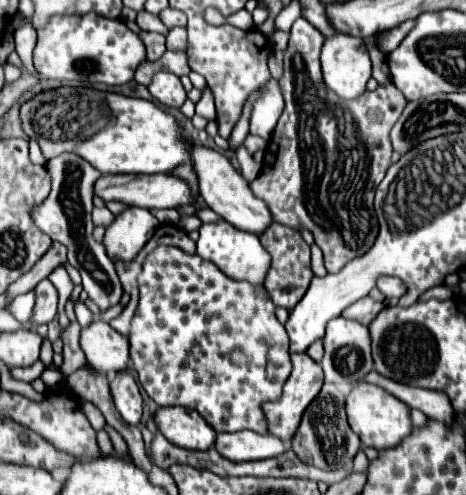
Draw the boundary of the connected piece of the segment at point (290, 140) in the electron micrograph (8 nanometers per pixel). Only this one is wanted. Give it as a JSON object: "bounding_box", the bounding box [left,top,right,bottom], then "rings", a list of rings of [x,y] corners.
{"bounding_box":[251,18,407,272],"rings":[[[297,18],[297,20],[293,22],[293,26],[291,26],[291,40],[289,40],[289,46],[287,46],[287,50],[285,50],[285,74],[283,74],[283,78],[279,80],[279,88],[281,88],[281,94],[283,94],[283,100],[285,100],[285,110],[283,110],[283,114],[281,114],[281,118],[279,118],[279,122],[277,122],[277,128],[273,130],[273,138],[271,138],[269,144],[267,144],[267,152],[265,152],[265,160],[263,160],[263,170],[261,170],[261,174],[251,182],[251,190],[253,190],[253,194],[255,194],[257,198],[261,198],[261,200],[267,204],[267,208],[271,208],[271,216],[273,216],[275,222],[287,224],[287,226],[291,226],[291,228],[295,228],[295,230],[299,230],[299,228],[311,230],[313,236],[315,236],[317,246],[323,250],[323,264],[325,264],[327,272],[339,272],[339,270],[347,264],[347,260],[353,260],[353,258],[365,254],[365,252],[373,246],[373,242],[375,242],[375,238],[377,238],[379,226],[377,226],[377,216],[375,216],[375,210],[373,210],[373,196],[375,196],[377,184],[383,180],[387,168],[391,166],[391,152],[393,152],[393,148],[391,148],[389,132],[391,132],[393,124],[397,122],[397,118],[401,116],[407,100],[405,100],[405,96],[403,96],[393,84],[389,84],[389,86],[379,86],[379,92],[377,92],[377,90],[373,90],[373,92],[363,92],[363,96],[357,96],[355,100],[339,100],[337,106],[333,106],[333,104],[329,102],[329,92],[327,92],[327,86],[323,84],[321,64],[319,64],[319,52],[321,52],[323,40],[325,40],[323,34],[321,34],[313,24],[307,24],[307,20]]]}

